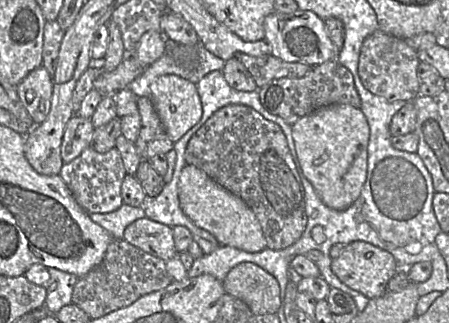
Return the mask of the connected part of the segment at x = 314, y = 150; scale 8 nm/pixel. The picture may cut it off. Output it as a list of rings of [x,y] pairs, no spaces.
[[[350,104],[325,106],[300,118],[291,130],[303,173],[323,203],[335,210],[350,207],[367,177],[370,128],[361,109]]]

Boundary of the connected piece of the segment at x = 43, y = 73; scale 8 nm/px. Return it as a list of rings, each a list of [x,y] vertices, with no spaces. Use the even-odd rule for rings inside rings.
[[[41,65],[17,85],[19,99],[35,125],[43,123],[51,108],[52,77]]]

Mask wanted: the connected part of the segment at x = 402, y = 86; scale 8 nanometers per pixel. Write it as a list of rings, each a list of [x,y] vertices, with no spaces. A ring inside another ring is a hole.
[[[378,28],[362,44],[358,74],[367,90],[387,101],[414,101],[419,96],[420,81],[417,76],[419,63],[417,51],[411,48],[404,39],[385,33]]]

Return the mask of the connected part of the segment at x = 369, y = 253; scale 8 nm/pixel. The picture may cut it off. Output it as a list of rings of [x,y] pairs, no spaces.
[[[365,241],[346,244],[341,254],[331,263],[332,272],[342,283],[369,299],[380,297],[386,292],[387,284],[397,267],[398,264],[390,252]]]

